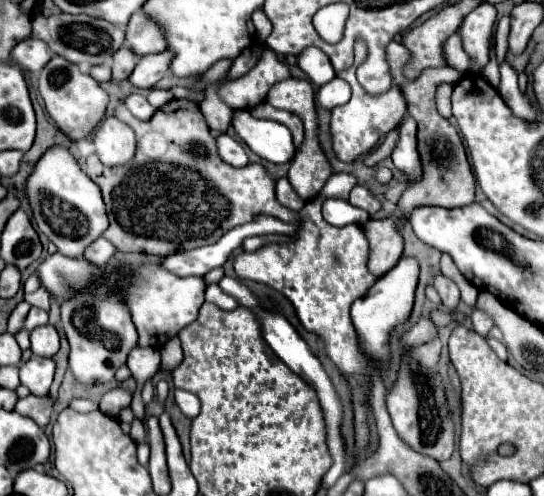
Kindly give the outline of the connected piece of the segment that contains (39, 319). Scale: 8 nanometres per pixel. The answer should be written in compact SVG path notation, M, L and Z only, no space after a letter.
M32 307L30 313L28 313L28 317L26 317L24 327L26 327L26 331L32 331L32 329L36 329L36 327L40 327L40 325L46 325L46 323L48 323L48 313L42 311L42 309Z

